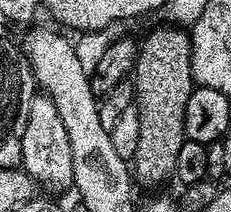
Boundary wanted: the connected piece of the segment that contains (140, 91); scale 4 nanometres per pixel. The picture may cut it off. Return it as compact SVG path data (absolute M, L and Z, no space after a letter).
M176 24L160 25L145 39L140 39L137 62L131 75L139 112L139 138L131 170L136 181L145 186L157 186L173 178L179 148L183 148L187 140L183 112L187 112L187 100L195 88L192 37Z

